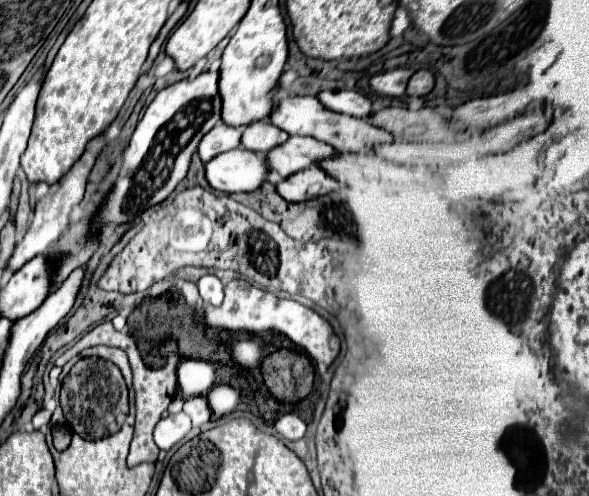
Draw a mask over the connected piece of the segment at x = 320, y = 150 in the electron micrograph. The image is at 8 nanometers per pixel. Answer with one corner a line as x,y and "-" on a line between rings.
290,136
288,142
280,144
280,148
274,148
266,156
268,164
272,164
272,172
278,172
282,178
288,178
304,168
310,168
312,164
334,158
336,154
336,148
316,138

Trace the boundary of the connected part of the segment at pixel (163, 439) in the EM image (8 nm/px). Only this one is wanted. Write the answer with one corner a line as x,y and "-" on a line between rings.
184,412
178,414
170,414
166,418
162,418
156,424
154,430
154,442
158,444
160,450
170,450
176,442
180,442
186,434
190,432
190,420

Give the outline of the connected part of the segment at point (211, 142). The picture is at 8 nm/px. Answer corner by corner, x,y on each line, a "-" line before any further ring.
216,124
216,128
212,128
202,138
202,142
198,146
202,162
210,162
214,156
218,156
222,152
240,148
242,146
240,144
242,132
244,132
244,128
240,128
240,126
234,128
234,126
228,126
228,124

